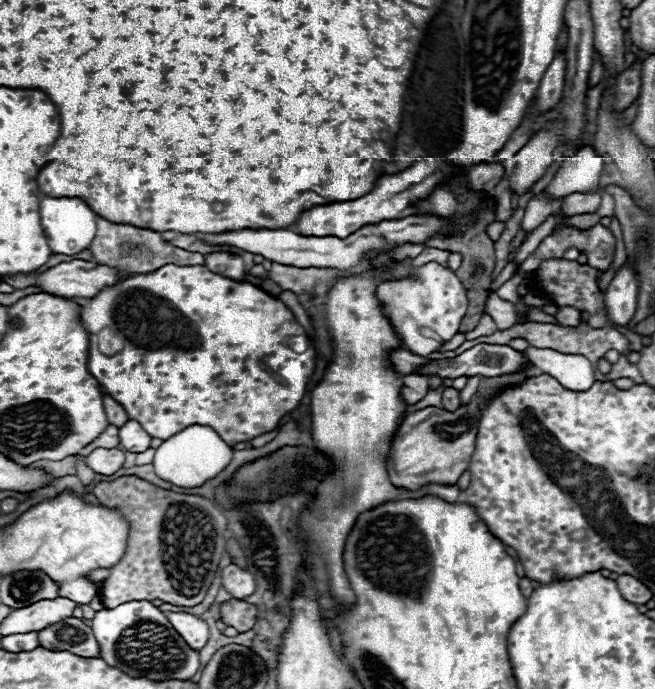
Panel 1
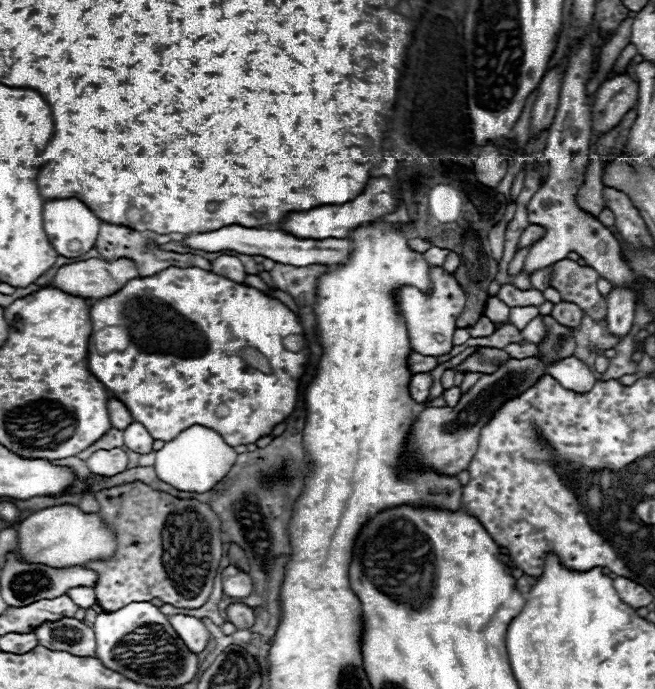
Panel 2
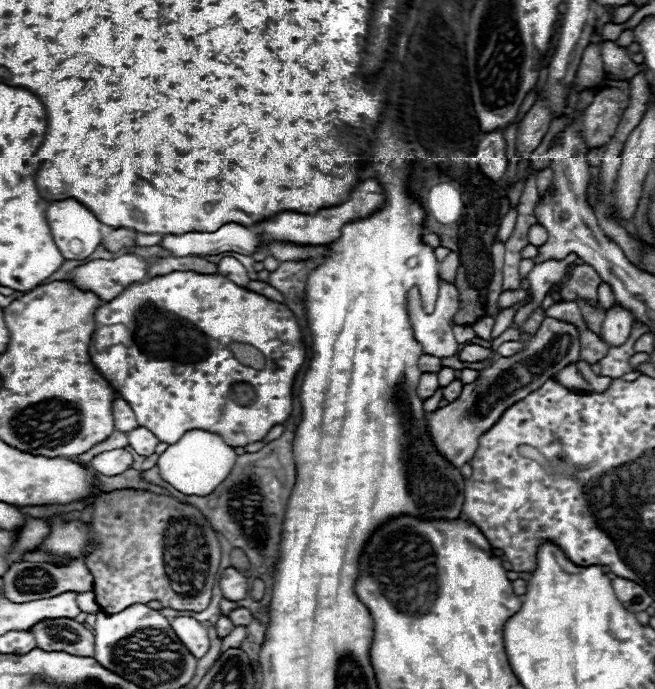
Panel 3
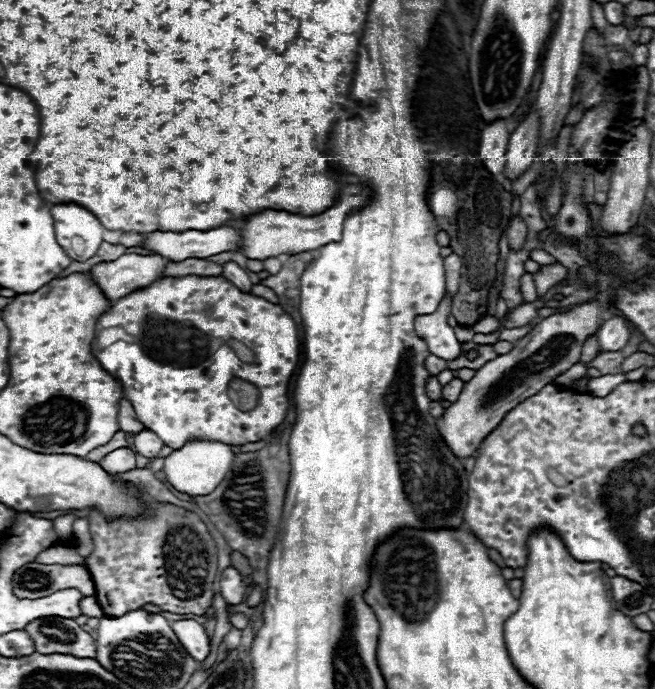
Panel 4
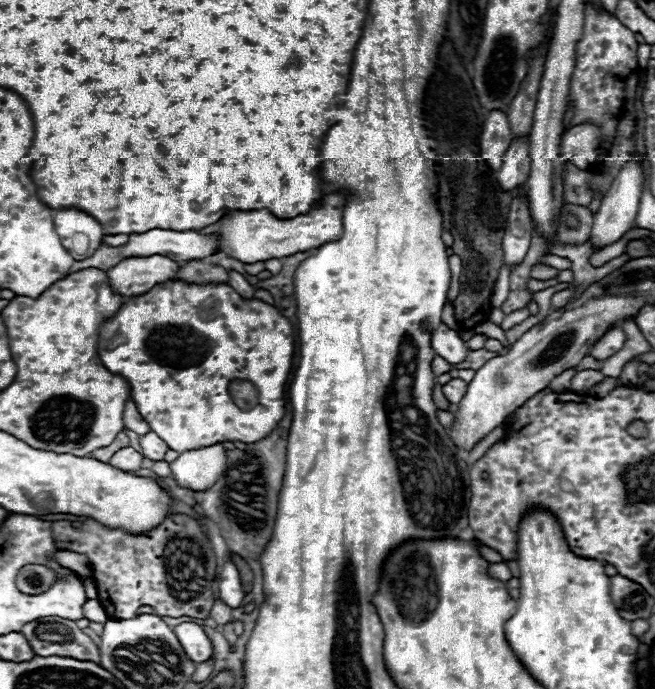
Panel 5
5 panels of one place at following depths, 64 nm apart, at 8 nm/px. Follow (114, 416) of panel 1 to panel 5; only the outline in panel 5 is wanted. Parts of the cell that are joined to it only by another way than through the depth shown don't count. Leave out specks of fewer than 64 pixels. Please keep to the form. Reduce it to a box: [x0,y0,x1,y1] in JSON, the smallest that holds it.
[124,400,150,436]

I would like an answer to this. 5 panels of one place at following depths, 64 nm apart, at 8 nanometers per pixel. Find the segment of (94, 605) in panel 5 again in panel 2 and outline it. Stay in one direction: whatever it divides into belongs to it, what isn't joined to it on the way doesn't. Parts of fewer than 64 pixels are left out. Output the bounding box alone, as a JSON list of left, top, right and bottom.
[68,586,96,610]

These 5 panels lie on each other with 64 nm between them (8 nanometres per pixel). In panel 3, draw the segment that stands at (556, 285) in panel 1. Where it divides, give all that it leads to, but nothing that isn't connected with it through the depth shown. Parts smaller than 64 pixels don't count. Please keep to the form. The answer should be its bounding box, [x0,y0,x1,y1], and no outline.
[560,264,602,304]

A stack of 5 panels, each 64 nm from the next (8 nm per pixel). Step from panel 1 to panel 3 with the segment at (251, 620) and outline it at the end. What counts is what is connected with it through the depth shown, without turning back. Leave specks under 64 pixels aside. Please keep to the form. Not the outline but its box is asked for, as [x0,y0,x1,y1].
[228,608,252,626]

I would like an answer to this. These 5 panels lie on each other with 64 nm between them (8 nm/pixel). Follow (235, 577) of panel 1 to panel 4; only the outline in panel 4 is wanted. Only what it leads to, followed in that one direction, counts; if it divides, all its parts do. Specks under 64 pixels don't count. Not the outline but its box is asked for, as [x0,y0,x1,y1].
[220,566,246,604]

